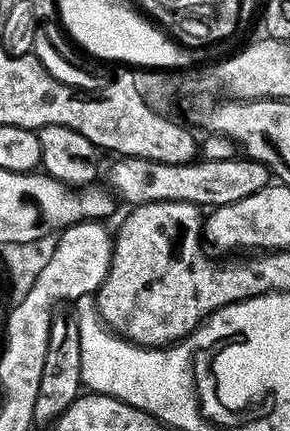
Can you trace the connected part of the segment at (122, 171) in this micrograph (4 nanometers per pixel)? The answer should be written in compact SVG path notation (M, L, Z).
M119 157L107 171L106 186L112 196L121 198L127 205L156 203L157 201L189 201L200 209L214 209L233 205L244 197L265 189L273 176L265 164L250 157L236 157L225 161L203 159L185 165L165 165L161 161L149 161L141 157Z

